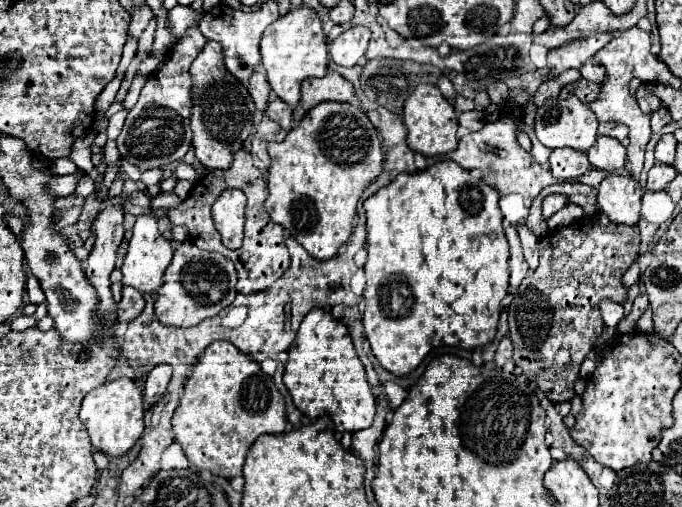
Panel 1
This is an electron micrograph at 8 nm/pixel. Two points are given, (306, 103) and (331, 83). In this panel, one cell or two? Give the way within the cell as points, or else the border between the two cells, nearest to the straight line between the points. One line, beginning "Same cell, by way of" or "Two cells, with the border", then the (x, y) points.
Same cell, by way of (317, 94)

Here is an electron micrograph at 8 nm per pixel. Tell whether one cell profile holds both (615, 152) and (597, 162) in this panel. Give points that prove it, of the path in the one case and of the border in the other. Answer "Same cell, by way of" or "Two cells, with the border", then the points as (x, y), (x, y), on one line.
Same cell, by way of (607, 155)

